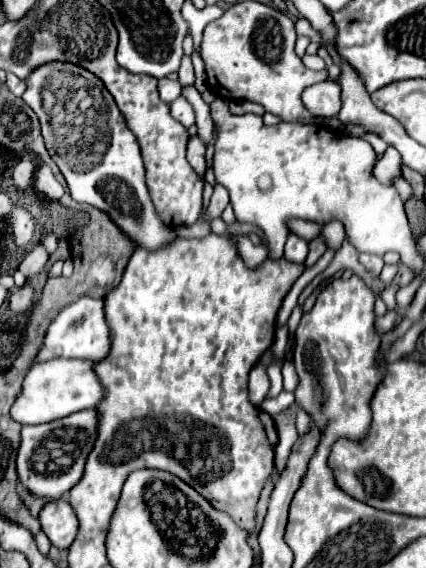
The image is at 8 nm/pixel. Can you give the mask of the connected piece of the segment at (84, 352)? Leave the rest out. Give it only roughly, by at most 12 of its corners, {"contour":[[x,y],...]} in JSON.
{"contour":[[82,296],[50,324],[40,360],[104,360],[104,302]]}

